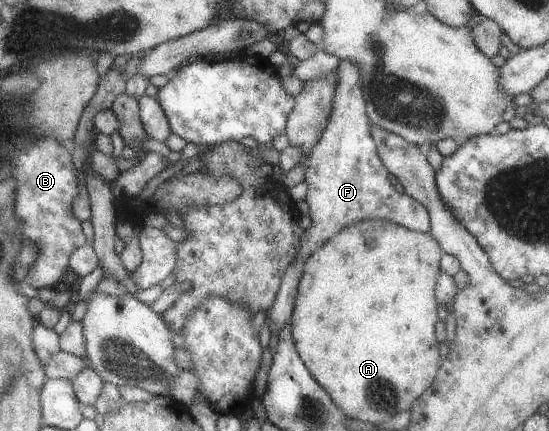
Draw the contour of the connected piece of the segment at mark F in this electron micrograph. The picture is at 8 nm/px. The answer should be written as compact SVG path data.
M340 61L337 65L337 87L333 95L333 107L329 121L323 129L315 147L309 151L303 182L306 186L304 201L308 207L309 227L299 237L299 247L295 249L295 259L283 271L279 291L275 295L266 317L269 319L269 330L279 329L290 321L295 303L296 289L299 283L299 271L303 269L305 259L335 235L343 227L349 227L357 221L387 221L393 225L405 227L407 231L426 233L429 231L429 217L426 210L417 201L405 193L397 193L387 169L377 157L375 141L371 139L365 103L361 95L361 77L355 63Z

